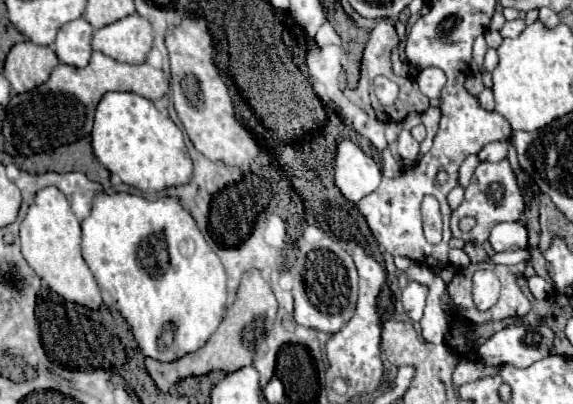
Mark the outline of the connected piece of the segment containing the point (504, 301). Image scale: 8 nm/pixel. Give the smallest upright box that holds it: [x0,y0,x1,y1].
[470,263,530,323]

